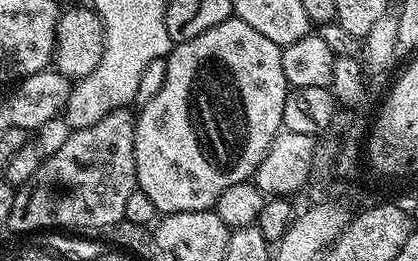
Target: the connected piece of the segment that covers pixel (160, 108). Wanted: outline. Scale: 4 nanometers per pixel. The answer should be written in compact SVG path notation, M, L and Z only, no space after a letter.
M239 17L196 35L196 39L179 41L165 58L166 74L162 86L137 114L134 123L134 158L138 188L156 203L159 214L213 210L228 187L253 178L256 167L268 155L268 147L283 132L282 116L288 86L284 79L283 46L272 43L248 27Z

